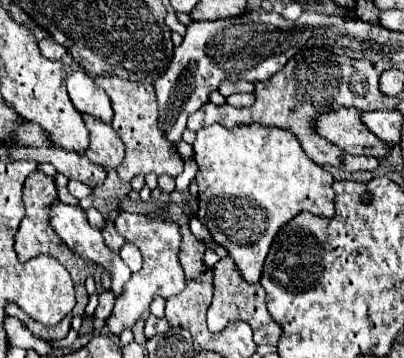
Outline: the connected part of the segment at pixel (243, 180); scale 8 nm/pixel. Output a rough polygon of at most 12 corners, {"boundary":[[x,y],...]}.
{"boundary":[[284,129],[196,133],[198,217],[258,283],[332,175]]}

